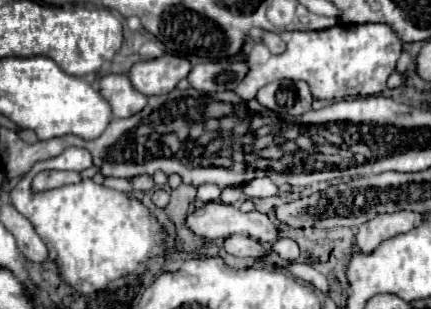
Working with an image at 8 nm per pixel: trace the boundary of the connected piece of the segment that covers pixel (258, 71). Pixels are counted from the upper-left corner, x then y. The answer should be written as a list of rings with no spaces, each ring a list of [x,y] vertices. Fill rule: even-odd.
[[[337,25],[325,31],[293,31],[281,35],[287,43],[285,53],[271,55],[265,63],[249,65],[249,73],[235,87],[235,93],[249,101],[257,91],[275,79],[301,79],[309,85],[315,99],[345,99],[357,95],[379,95],[387,79],[397,71],[401,39],[389,25]]]

